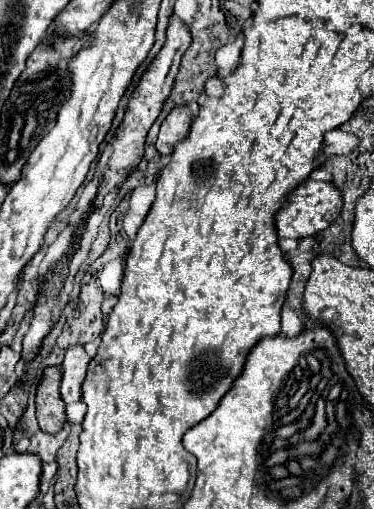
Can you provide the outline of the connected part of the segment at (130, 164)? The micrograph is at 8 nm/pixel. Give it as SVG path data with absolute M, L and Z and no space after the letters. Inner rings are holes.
M171 16L171 22L169 22L169 28L167 28L167 42L165 46L161 48L161 52L157 54L157 58L153 60L151 68L143 74L143 78L139 80L137 84L137 90L135 94L131 96L129 104L127 104L127 110L125 110L125 116L123 116L123 122L121 122L121 128L117 132L117 142L113 146L113 154L103 170L103 174L99 176L99 186L97 186L97 194L93 198L93 208L91 212L99 210L103 206L103 198L109 194L111 188L115 188L121 180L121 170L123 168L137 168L139 160L143 158L143 144L145 144L145 136L147 136L147 130L151 128L151 124L155 122L155 118L159 116L161 112L161 106L165 102L165 98L169 96L171 92L171 86L173 86L173 80L177 76L177 70L179 70L179 64L181 64L181 56L183 52L187 50L187 46L191 44L191 34L185 30L185 24L177 18L177 16Z

